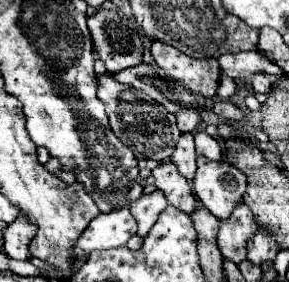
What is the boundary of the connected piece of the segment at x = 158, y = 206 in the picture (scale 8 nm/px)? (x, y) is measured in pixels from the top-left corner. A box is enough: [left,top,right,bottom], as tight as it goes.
[130,191,168,237]

